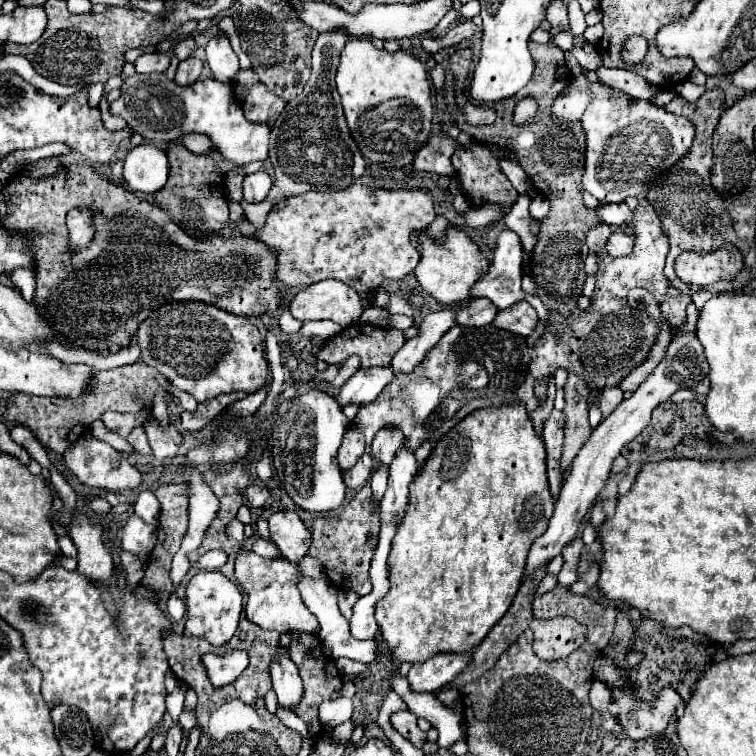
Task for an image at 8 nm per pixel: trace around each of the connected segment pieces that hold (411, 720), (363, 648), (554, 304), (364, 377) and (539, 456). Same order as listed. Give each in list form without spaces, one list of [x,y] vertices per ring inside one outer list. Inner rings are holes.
[[[400,710],[400,712],[394,712],[390,716],[390,722],[392,726],[404,736],[408,738],[412,744],[416,744],[418,748],[422,748],[422,744],[426,742],[426,732],[422,732],[416,724],[416,716],[410,714],[408,710]]]
[[[302,576],[300,582],[298,582],[298,588],[302,592],[302,600],[306,602],[306,606],[310,608],[310,612],[318,618],[320,622],[320,640],[322,640],[322,648],[324,648],[324,654],[330,656],[330,658],[340,658],[340,656],[346,656],[350,660],[358,660],[358,662],[376,662],[380,658],[380,644],[376,640],[356,640],[352,638],[350,634],[350,622],[340,614],[338,610],[338,604],[336,604],[336,594],[338,590],[332,586],[332,582],[328,578],[322,578],[322,580],[312,580],[312,578],[306,578]]]
[[[530,42],[530,54],[532,54],[532,58],[536,62],[534,76],[522,88],[518,98],[514,98],[514,102],[502,102],[502,106],[494,106],[494,110],[496,110],[496,122],[494,124],[478,128],[478,126],[470,126],[462,112],[450,112],[450,114],[452,114],[454,124],[460,128],[460,132],[466,132],[468,136],[476,138],[480,144],[500,146],[504,150],[512,150],[514,154],[518,154],[520,164],[524,168],[524,172],[528,174],[528,178],[532,180],[532,184],[538,186],[538,192],[544,194],[550,200],[550,214],[544,220],[540,220],[540,236],[538,236],[538,242],[536,242],[536,246],[532,250],[532,274],[534,274],[534,280],[538,284],[536,296],[542,300],[542,304],[548,310],[556,310],[562,316],[564,314],[570,316],[578,308],[576,298],[582,296],[582,288],[584,288],[584,282],[586,282],[586,272],[584,272],[584,260],[586,260],[586,254],[588,254],[586,234],[596,224],[602,224],[602,220],[596,214],[596,210],[588,210],[584,206],[584,202],[582,202],[582,190],[584,190],[582,188],[582,174],[584,174],[584,150],[586,150],[586,144],[584,144],[584,134],[582,134],[580,120],[576,120],[576,122],[560,122],[560,120],[554,120],[550,116],[550,106],[552,106],[554,98],[568,86],[568,78],[558,78],[556,76],[556,72],[558,72],[556,64],[558,62],[564,64],[564,58],[560,58],[558,50],[560,48],[556,48],[552,44],[534,44],[534,42]],[[524,96],[534,96],[536,98],[538,114],[536,114],[534,122],[524,124],[524,126],[516,126],[516,124],[512,124],[514,106],[516,106],[516,100],[520,100]]]
[[[372,366],[372,368],[362,368],[358,370],[340,390],[338,404],[366,404],[376,400],[376,396],[392,382],[394,370],[392,366]]]
[[[502,404],[484,410],[474,410],[474,414],[468,414],[456,426],[452,426],[450,432],[432,448],[420,474],[416,474],[416,478],[410,482],[408,508],[390,552],[390,592],[376,606],[376,620],[380,624],[382,642],[392,650],[394,664],[402,664],[406,660],[414,664],[432,658],[438,652],[466,652],[476,648],[478,642],[482,642],[490,628],[498,622],[498,618],[502,618],[502,614],[506,614],[506,610],[510,608],[510,602],[514,600],[514,594],[520,588],[518,578],[522,576],[522,562],[526,562],[526,550],[530,550],[530,542],[534,542],[538,534],[546,532],[546,522],[550,522],[552,512],[554,498],[548,488],[544,440],[536,434],[534,422],[524,404]]]

